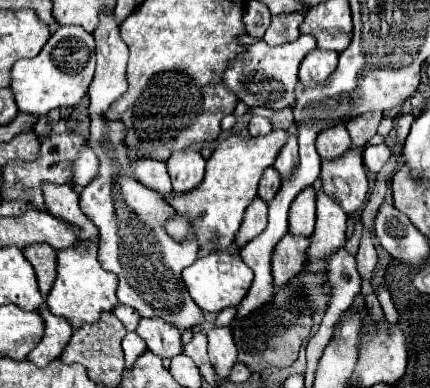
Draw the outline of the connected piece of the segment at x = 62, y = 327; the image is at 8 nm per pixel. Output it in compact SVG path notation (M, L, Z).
M48 308L40 310L44 322L46 322L46 334L40 340L40 344L28 354L28 360L32 364L36 364L38 368L48 366L52 360L60 358L62 350L66 348L70 336L72 336L72 328L68 324L68 320L62 320L58 316L54 316Z

